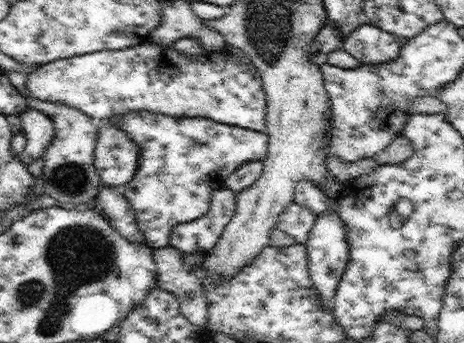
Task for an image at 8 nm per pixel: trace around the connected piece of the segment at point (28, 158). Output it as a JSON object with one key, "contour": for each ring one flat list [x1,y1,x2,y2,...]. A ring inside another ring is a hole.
{"contour":[[29,107,20,115,21,131,27,139,27,146,19,158,23,165,27,166,41,157,45,149,51,145,55,137,55,128,51,120,44,112]]}

